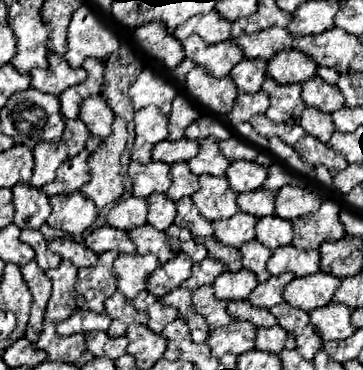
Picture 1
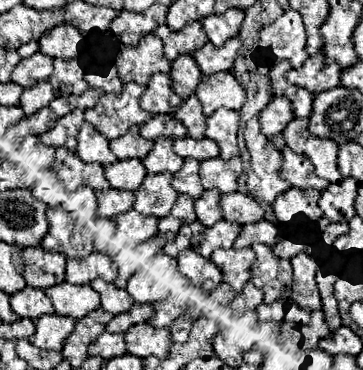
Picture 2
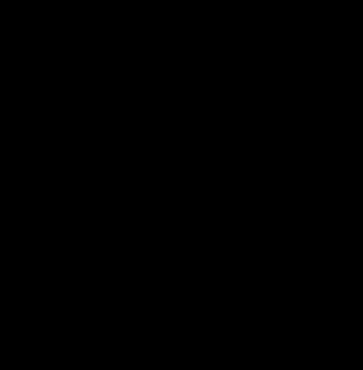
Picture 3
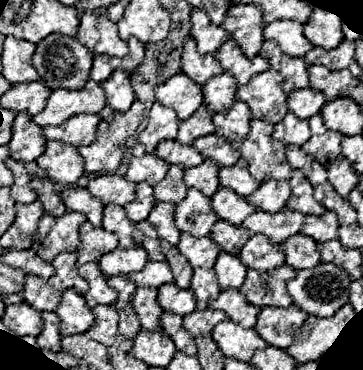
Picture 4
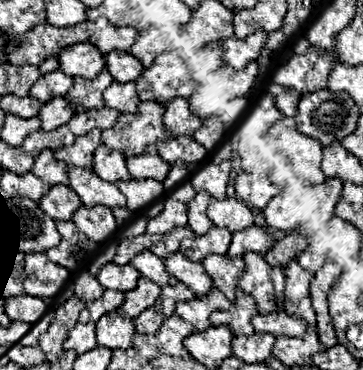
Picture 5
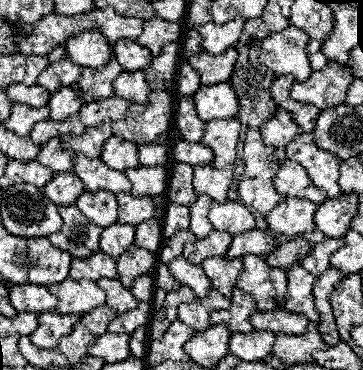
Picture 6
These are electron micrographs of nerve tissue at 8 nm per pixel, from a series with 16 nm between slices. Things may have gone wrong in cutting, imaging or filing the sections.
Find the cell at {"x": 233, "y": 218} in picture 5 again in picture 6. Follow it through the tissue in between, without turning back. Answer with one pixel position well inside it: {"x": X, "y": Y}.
{"x": 234, "y": 218}

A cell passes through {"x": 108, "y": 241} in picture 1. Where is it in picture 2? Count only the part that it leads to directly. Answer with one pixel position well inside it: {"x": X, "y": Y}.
{"x": 264, "y": 232}

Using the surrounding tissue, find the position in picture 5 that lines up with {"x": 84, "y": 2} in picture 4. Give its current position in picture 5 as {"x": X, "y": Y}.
{"x": 335, "y": 52}

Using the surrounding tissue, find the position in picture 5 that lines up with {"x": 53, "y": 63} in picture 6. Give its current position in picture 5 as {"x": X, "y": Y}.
{"x": 45, "y": 73}

